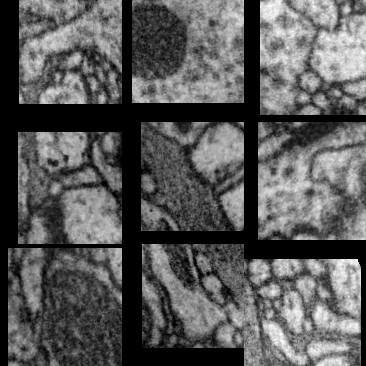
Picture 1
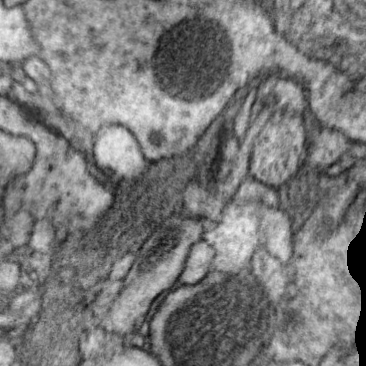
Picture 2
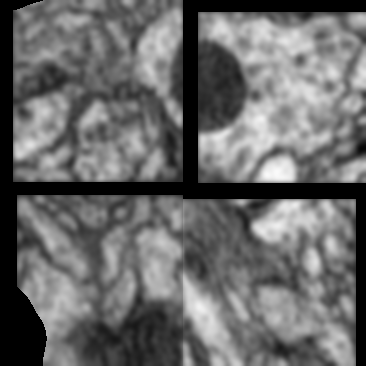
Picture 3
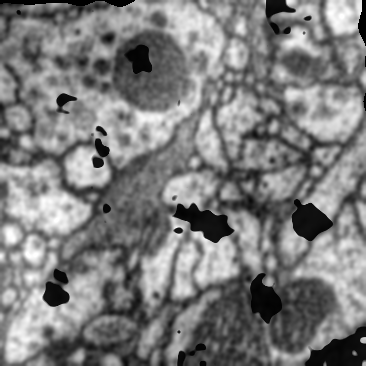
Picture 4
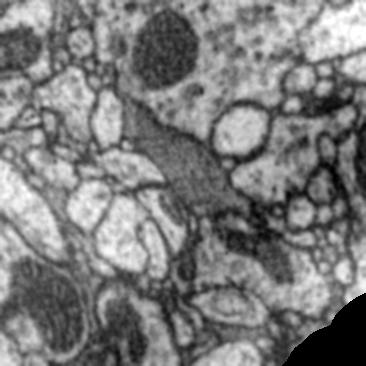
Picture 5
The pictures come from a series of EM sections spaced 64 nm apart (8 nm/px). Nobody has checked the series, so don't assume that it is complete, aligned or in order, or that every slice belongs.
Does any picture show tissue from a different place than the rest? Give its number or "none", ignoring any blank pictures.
none

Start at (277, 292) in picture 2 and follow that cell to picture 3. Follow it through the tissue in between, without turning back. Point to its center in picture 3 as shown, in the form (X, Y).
(126, 294)

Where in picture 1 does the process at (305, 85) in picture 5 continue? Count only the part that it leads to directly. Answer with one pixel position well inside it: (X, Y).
(311, 81)

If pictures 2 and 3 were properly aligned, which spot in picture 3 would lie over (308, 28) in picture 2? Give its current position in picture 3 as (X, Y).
(90, 50)

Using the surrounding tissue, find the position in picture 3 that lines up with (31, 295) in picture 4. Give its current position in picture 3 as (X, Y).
(320, 301)

